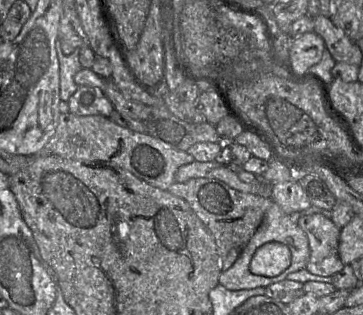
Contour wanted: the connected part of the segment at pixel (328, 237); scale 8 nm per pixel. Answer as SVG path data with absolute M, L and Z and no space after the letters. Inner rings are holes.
M322 214L302 216L297 221L308 239L310 250L306 270L313 275L332 277L344 264L338 256L341 229Z

